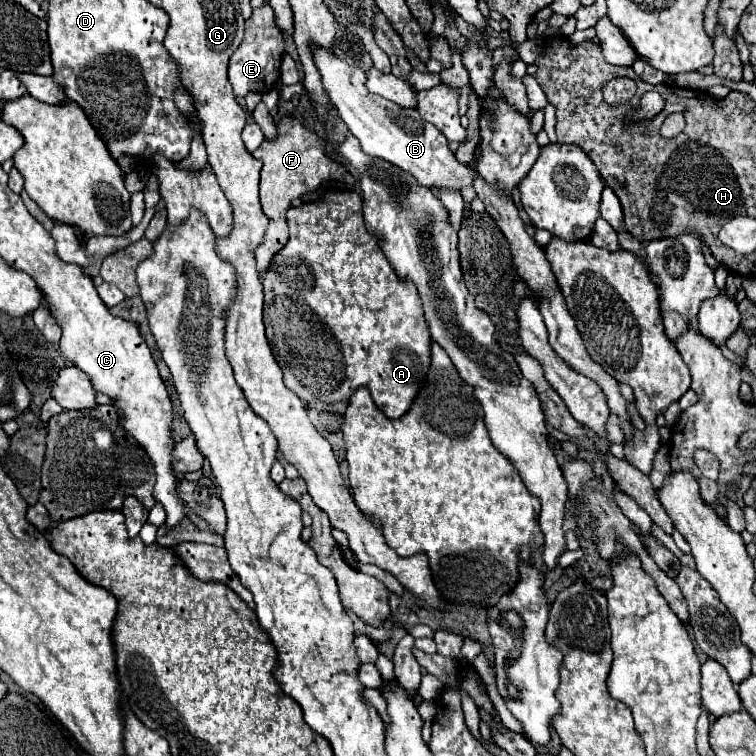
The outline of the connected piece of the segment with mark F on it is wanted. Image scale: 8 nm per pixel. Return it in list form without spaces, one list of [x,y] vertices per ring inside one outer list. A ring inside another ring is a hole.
[[[283,117],[277,125],[279,137],[273,141],[263,141],[261,149],[253,151],[253,157],[263,161],[261,169],[261,185],[259,185],[259,197],[261,197],[261,207],[263,213],[269,217],[269,227],[263,245],[259,245],[255,259],[257,259],[257,273],[259,277],[265,277],[269,271],[269,265],[273,257],[285,247],[289,241],[287,233],[287,209],[291,207],[291,201],[297,197],[303,197],[305,193],[317,191],[323,183],[330,181],[342,181],[350,185],[354,184],[354,179],[349,174],[339,177],[333,169],[339,169],[335,161],[331,161],[321,145],[321,139],[299,119],[293,117]]]

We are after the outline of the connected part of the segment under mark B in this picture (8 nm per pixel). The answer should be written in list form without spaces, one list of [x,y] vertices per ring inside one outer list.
[[[315,49],[313,57],[317,61],[317,69],[323,77],[329,99],[337,107],[339,117],[345,121],[349,131],[359,139],[363,153],[389,161],[401,171],[411,173],[421,187],[459,193],[463,187],[473,187],[477,179],[475,169],[465,167],[455,159],[445,135],[437,127],[429,125],[417,113],[417,109],[407,109],[397,103],[385,101],[381,95],[369,93],[365,89],[365,73],[357,67],[349,67],[335,55],[325,53],[325,49]]]

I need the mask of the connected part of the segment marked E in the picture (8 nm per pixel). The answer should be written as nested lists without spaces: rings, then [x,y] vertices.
[[[265,3],[263,7],[255,9],[253,15],[245,21],[245,37],[239,49],[233,53],[229,63],[229,83],[233,85],[235,97],[245,97],[247,93],[265,93],[275,87],[279,81],[279,67],[281,55],[285,51],[285,41],[277,27],[273,25],[273,9]]]

